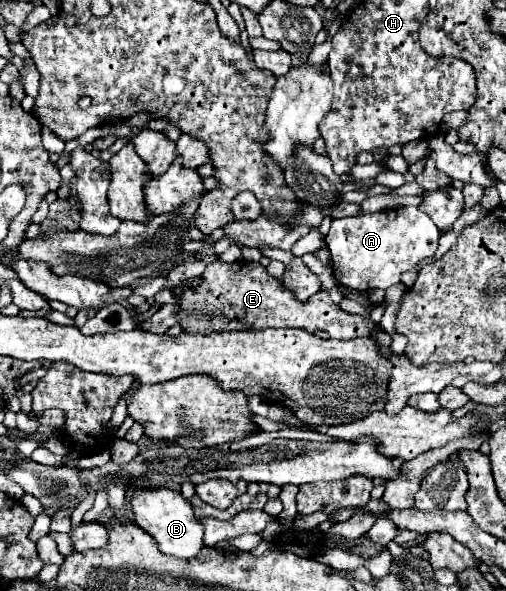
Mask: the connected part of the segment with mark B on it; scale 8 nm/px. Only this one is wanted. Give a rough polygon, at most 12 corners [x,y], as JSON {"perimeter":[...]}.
{"perimeter":[[140,489],[136,525],[162,553],[194,559],[204,527],[180,491]]}

